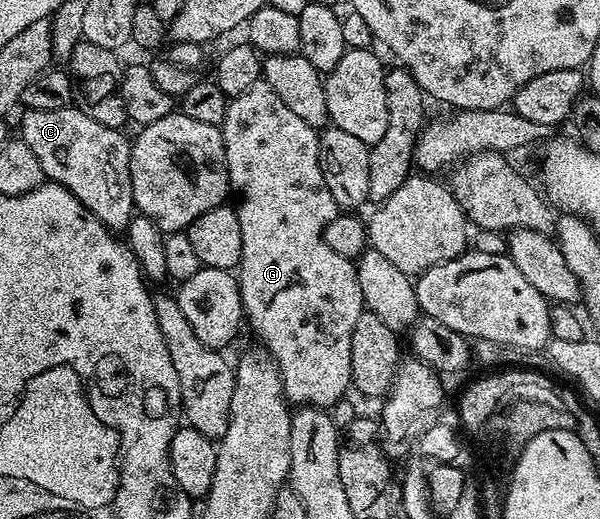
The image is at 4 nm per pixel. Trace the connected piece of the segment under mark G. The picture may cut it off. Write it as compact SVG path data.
M262 78L253 86L249 86L249 90L245 90L245 94L230 97L221 131L225 146L225 158L227 159L227 179L230 191L233 193L233 200L234 196L236 200L236 202L234 201L234 210L241 222L241 258L237 269L237 279L239 293L243 299L243 315L246 323L249 328L251 324L256 338L264 344L260 345L279 367L283 395L287 397L288 405L330 410L337 401L348 395L349 389L352 387L351 335L357 318L361 318L361 314L365 311L365 305L363 291L359 285L359 270L356 261L329 250L329 242L323 240L323 232L329 226L329 222L333 222L333 218L340 215L341 209L333 198L333 194L329 194L329 186L325 186L325 178L321 174L319 132L309 127L302 118L297 118L297 114L293 114L293 110L289 110L289 106L285 106L285 102L281 102L281 98L277 98L276 92Z

